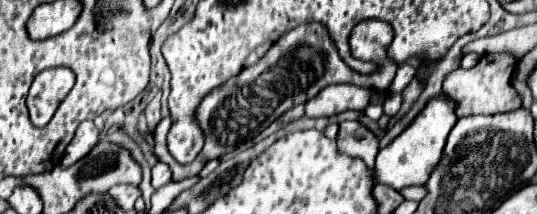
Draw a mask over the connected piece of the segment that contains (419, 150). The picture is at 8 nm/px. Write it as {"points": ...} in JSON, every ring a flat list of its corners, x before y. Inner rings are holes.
{"points":[[443,92,439,96,433,96,427,106,415,116,415,120,389,146,379,150,375,162,377,182,387,184,395,190,401,190,403,186,423,186,439,164,447,136,459,120,459,116,455,114,455,106,457,102]]}

